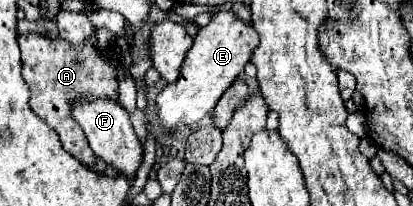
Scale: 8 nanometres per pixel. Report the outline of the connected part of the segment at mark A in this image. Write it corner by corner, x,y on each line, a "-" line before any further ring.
22,33
18,37
18,41
22,45
22,77
30,87
30,107
32,107
32,111
36,115
40,115
44,119
44,123
48,123
58,133
58,137
62,141
62,147
70,155
74,155
76,159
94,167
94,151
90,149
80,125
76,125
76,121
72,119
70,105
76,101
76,97
84,97
84,95
88,95
90,99
96,99
96,97
102,97
102,95
112,97
114,101
118,99
118,91
116,91
118,83
116,83
116,73
114,73
114,67
118,65
116,53
112,49
106,51
104,55
98,53
96,47
94,47
96,37
92,37
92,41
88,41
88,45
78,45
78,47
68,45
68,41
64,41
64,39
46,39
38,33

